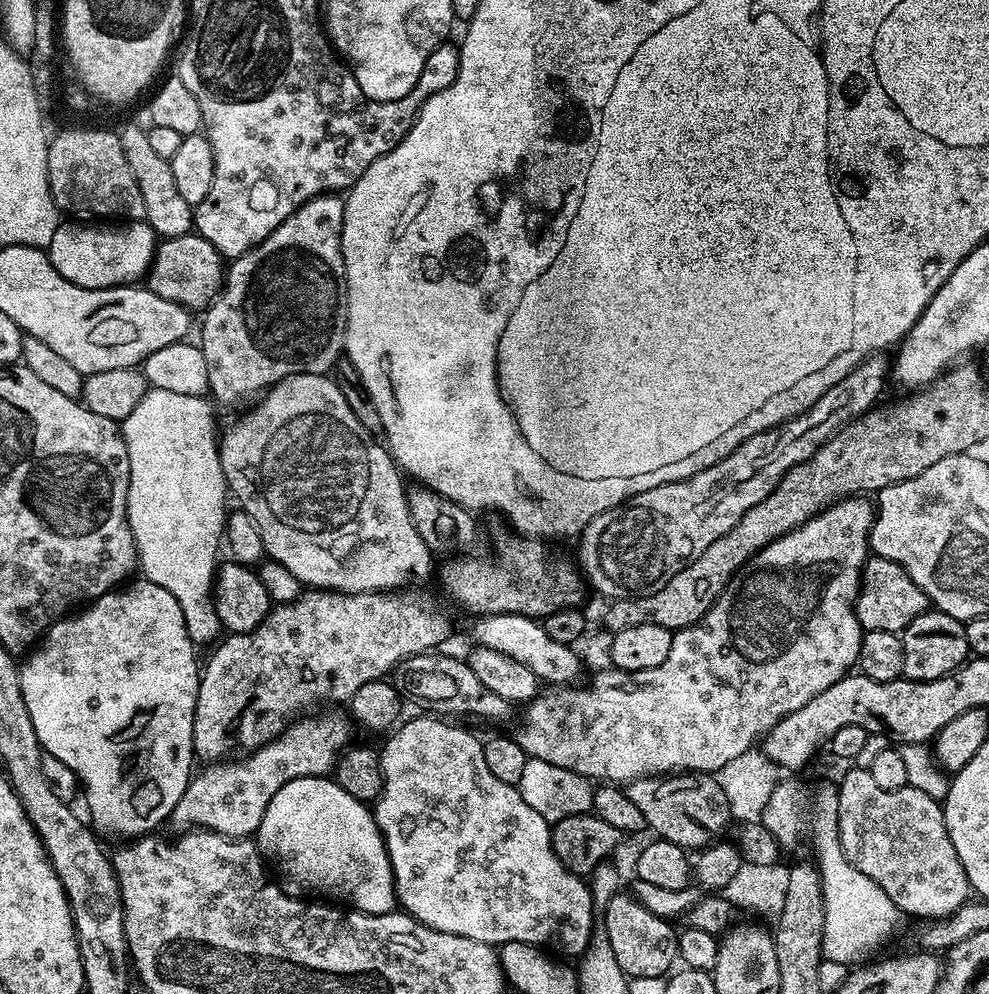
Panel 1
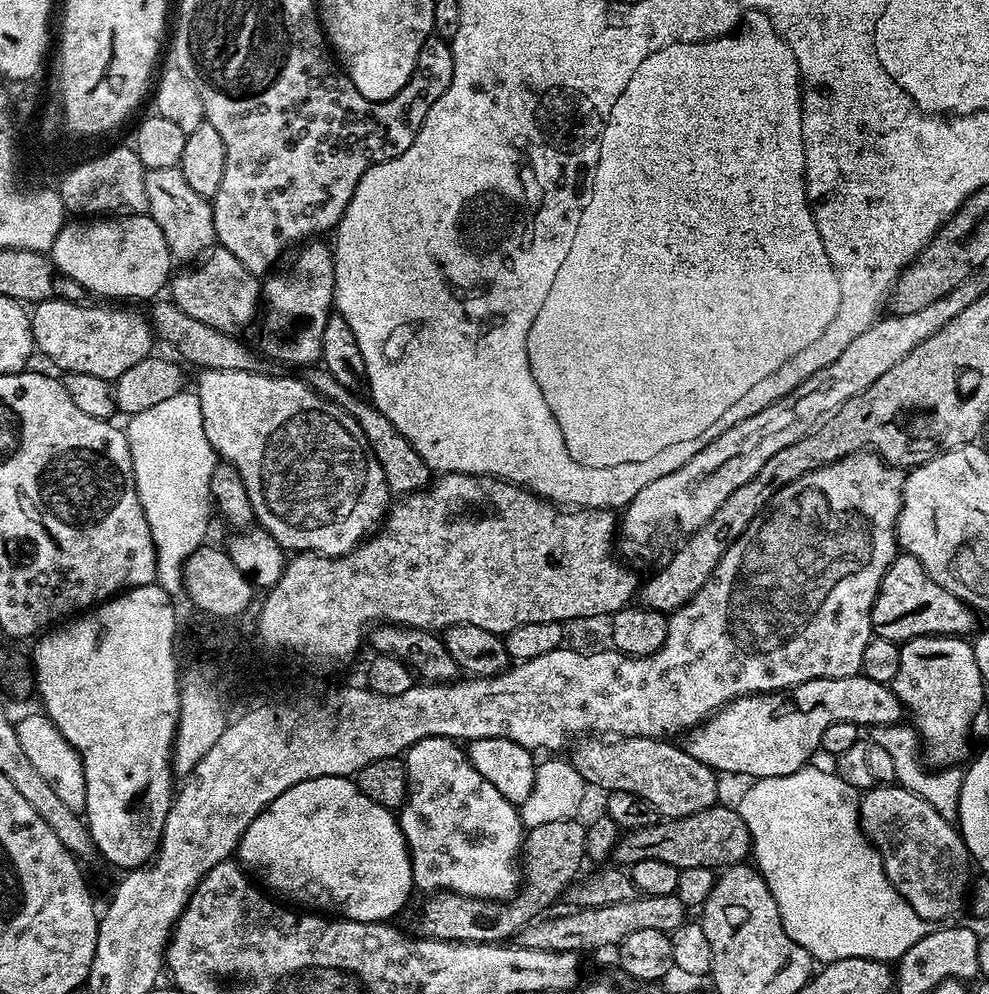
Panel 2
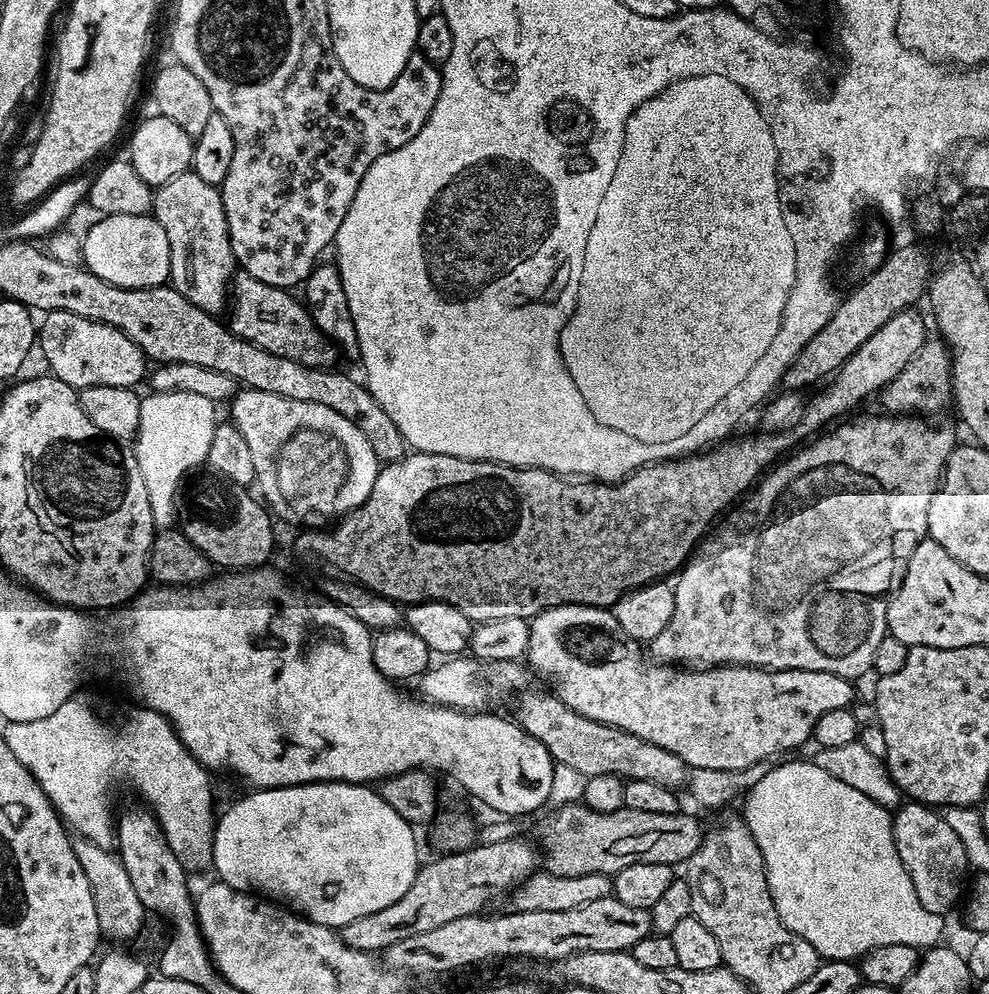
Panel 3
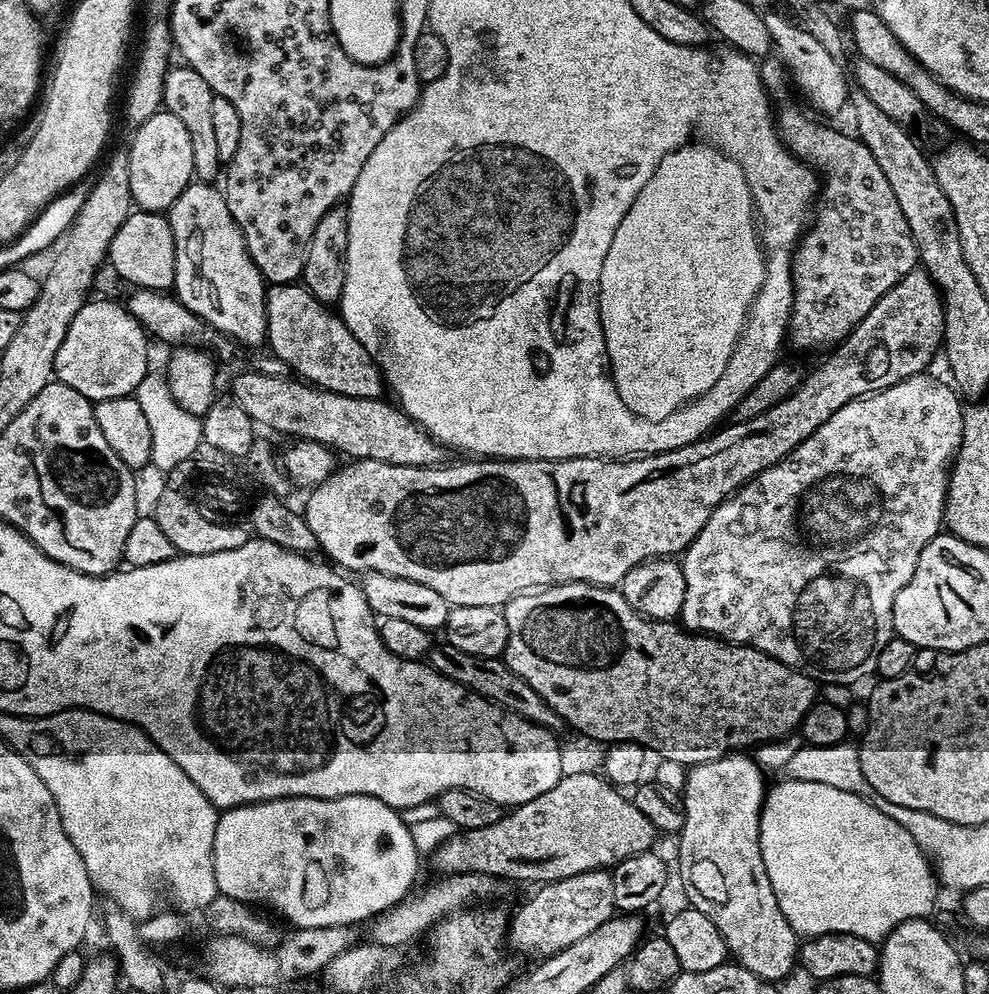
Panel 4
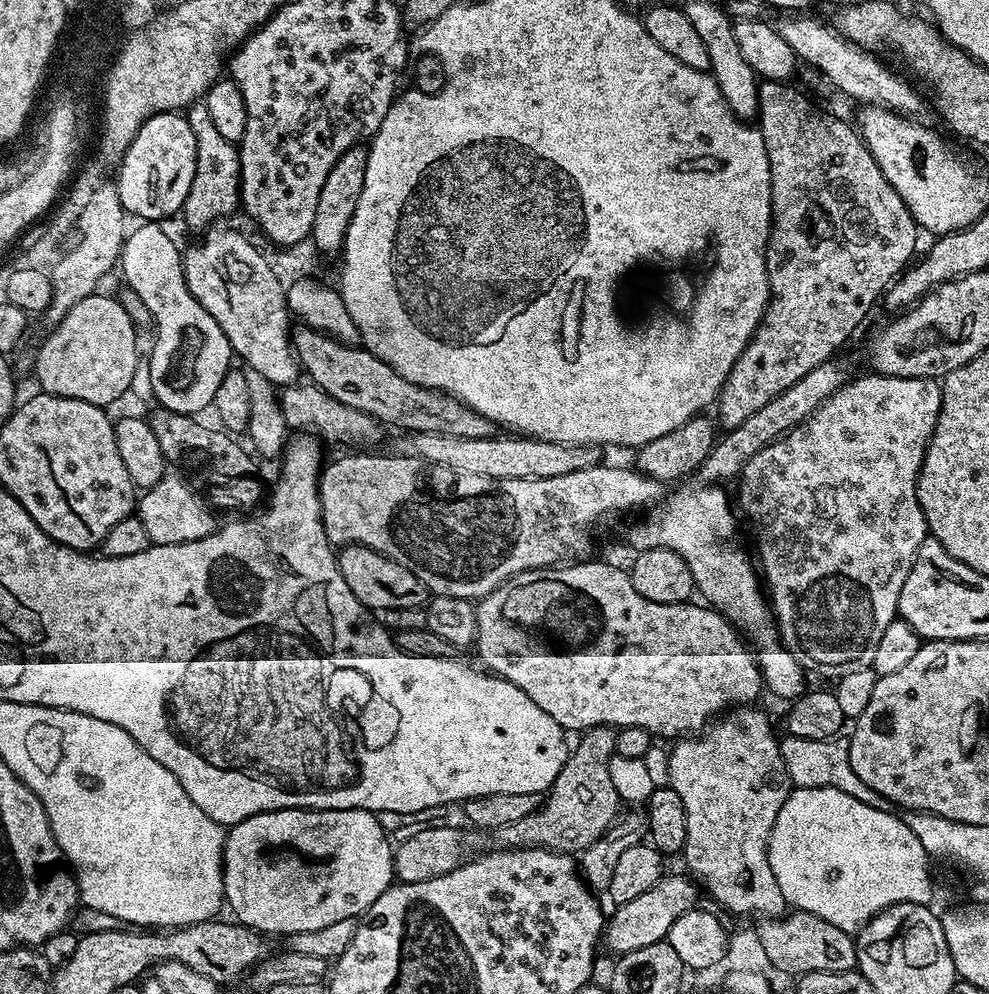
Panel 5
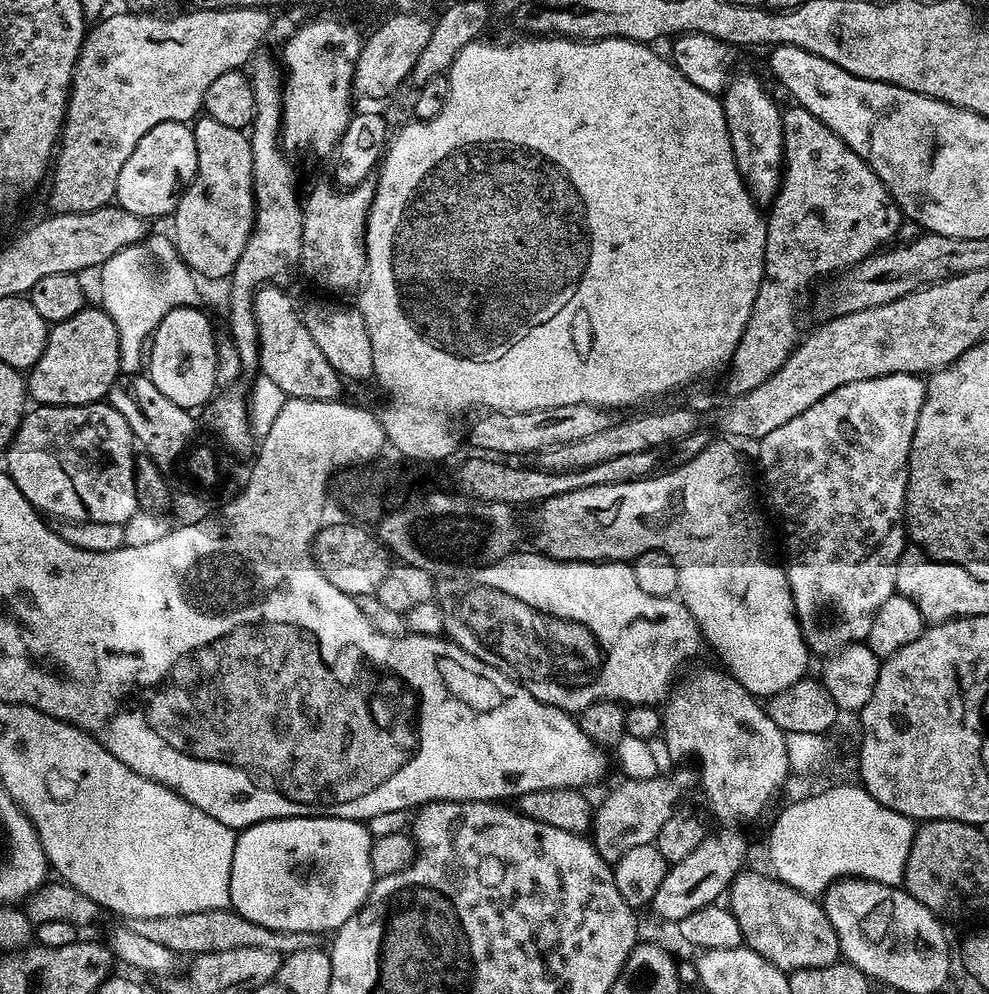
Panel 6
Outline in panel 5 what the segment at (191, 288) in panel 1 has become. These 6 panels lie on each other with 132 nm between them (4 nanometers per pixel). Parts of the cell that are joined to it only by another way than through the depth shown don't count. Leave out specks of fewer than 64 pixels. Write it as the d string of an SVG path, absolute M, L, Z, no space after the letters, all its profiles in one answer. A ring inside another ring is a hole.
M301 322L291 329L290 339L292 350L296 353L297 360L300 361L303 375L311 383L315 384L317 388L321 388L326 394L330 394L330 398L334 398L354 410L362 410L366 414L370 414L381 425L393 424L396 428L405 428L408 434L418 432L454 434L454 438L486 438L497 435L497 425L493 421L487 420L483 414L474 410L469 404L465 404L464 401L450 395L449 392L441 392L439 388L427 388L402 378L402 374L395 372L389 364L382 362L382 358L378 358L363 346L344 344L342 341Z

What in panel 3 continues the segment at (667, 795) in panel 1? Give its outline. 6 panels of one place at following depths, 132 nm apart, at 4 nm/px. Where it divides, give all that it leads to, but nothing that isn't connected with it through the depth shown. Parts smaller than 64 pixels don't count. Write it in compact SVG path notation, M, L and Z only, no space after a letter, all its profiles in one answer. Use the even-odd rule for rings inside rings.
M524 690L515 697L514 719L523 732L530 733L552 755L555 763L570 766L578 774L590 777L594 774L614 774L628 780L649 780L666 788L679 789L687 781L689 769L678 758L660 746L654 746L621 728L606 726L588 718L582 718L566 702L562 702L551 691L536 693Z

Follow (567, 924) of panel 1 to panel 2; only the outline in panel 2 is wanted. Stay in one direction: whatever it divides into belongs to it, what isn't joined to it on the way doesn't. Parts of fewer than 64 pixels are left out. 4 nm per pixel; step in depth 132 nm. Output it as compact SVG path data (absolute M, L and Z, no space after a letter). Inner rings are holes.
M445 736L422 738L408 749L403 762L408 771L408 795L398 809L398 819L412 860L413 885L424 894L457 892L497 902L515 897L522 880L521 856L526 835L519 807L502 798L499 790L474 770L467 751Z

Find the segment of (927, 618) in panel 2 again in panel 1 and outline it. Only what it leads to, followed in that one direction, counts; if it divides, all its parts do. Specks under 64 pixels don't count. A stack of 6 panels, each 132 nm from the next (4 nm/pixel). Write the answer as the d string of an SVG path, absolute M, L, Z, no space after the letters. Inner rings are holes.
M873 555L864 563L864 573L860 575L860 592L856 596L856 617L864 632L870 630L890 630L903 633L907 624L914 622L918 614L929 611L928 595L919 588L898 566L898 562L890 562L886 558Z

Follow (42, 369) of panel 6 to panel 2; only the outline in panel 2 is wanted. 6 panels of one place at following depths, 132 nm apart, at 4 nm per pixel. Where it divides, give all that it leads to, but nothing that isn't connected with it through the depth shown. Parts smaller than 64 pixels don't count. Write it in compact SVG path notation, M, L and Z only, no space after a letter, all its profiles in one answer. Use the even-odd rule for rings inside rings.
M44 300L31 309L32 338L35 347L48 360L53 360L60 367L61 373L77 372L94 374L103 380L116 381L134 362L142 362L153 351L154 333L151 323L136 312L127 312L127 307L103 308L100 304L88 304L74 300Z

